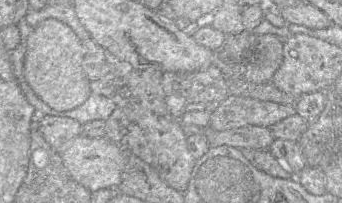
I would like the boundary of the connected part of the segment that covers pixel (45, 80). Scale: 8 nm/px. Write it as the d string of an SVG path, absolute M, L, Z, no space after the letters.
M48 18L40 22L26 41L24 77L34 93L57 112L81 106L92 94L88 78L82 68L82 41L63 22Z

